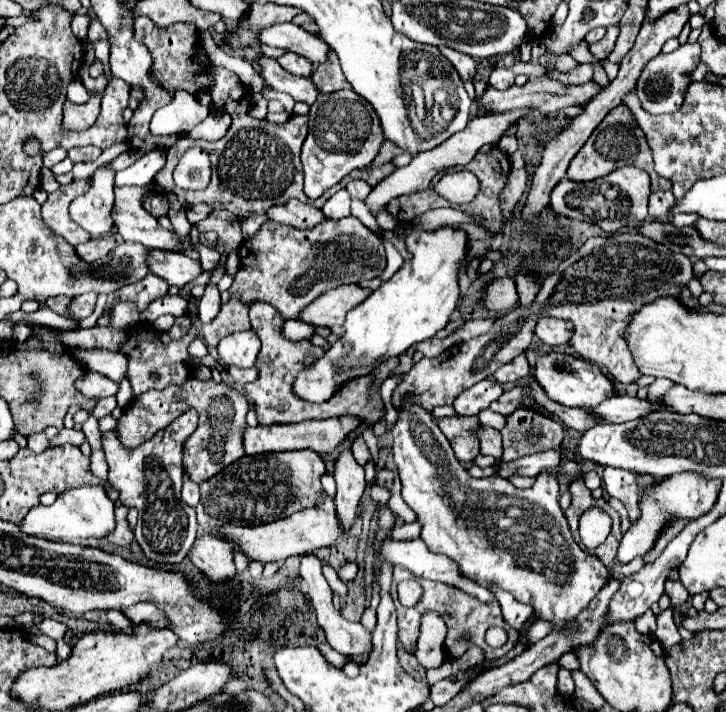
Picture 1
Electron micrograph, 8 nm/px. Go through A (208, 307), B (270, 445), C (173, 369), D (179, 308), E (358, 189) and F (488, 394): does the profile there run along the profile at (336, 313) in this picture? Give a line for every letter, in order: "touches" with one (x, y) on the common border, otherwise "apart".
A: apart
B: apart
C: apart
D: apart
E: apart
F: apart

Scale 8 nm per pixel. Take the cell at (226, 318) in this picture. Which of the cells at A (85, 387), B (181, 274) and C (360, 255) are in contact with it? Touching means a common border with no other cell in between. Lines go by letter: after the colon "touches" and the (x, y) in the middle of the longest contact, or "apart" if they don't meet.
A: apart
B: apart
C: touches (240, 297)

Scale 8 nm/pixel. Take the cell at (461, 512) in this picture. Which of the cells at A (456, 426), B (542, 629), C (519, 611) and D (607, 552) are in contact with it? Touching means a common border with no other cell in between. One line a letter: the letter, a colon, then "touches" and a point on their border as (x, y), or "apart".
A: touches (451, 446)
B: touches (550, 620)
C: touches (512, 595)
D: touches (595, 557)

